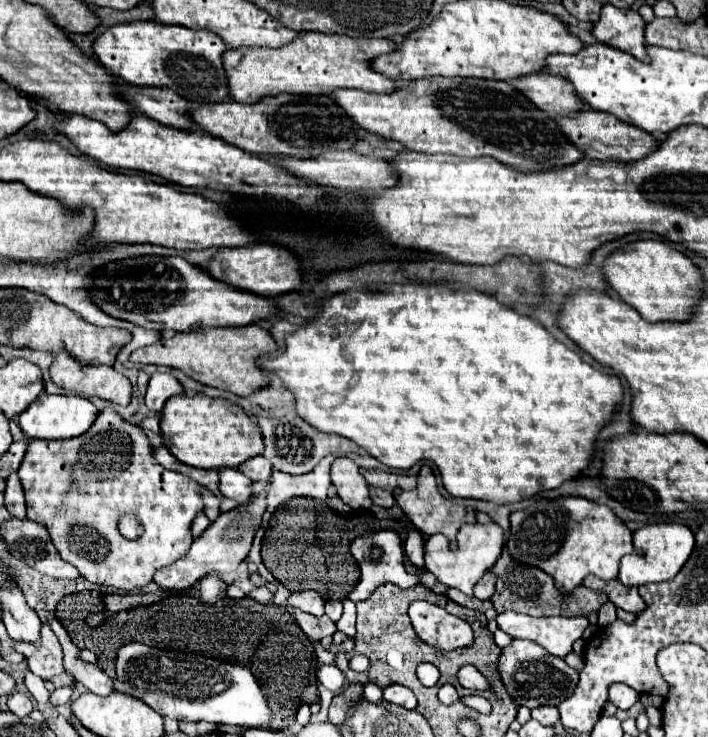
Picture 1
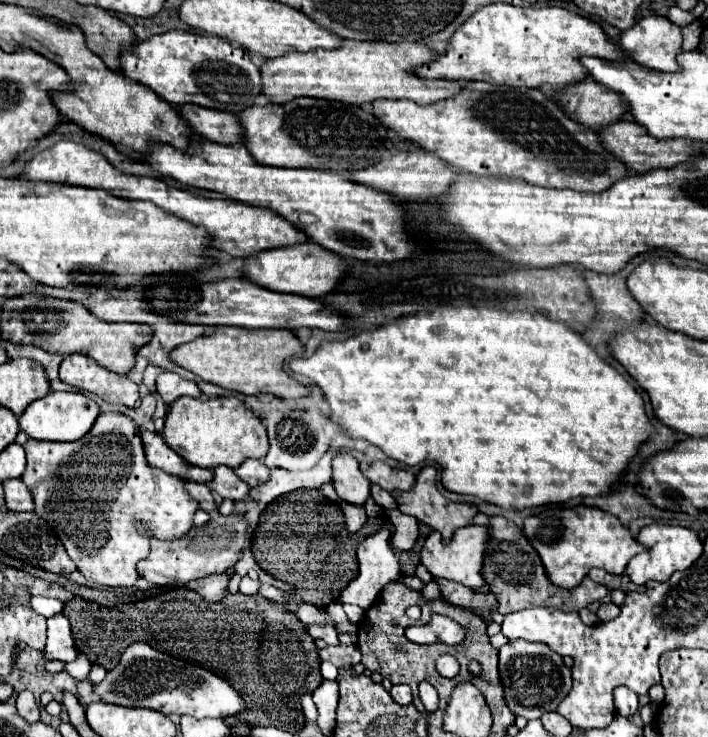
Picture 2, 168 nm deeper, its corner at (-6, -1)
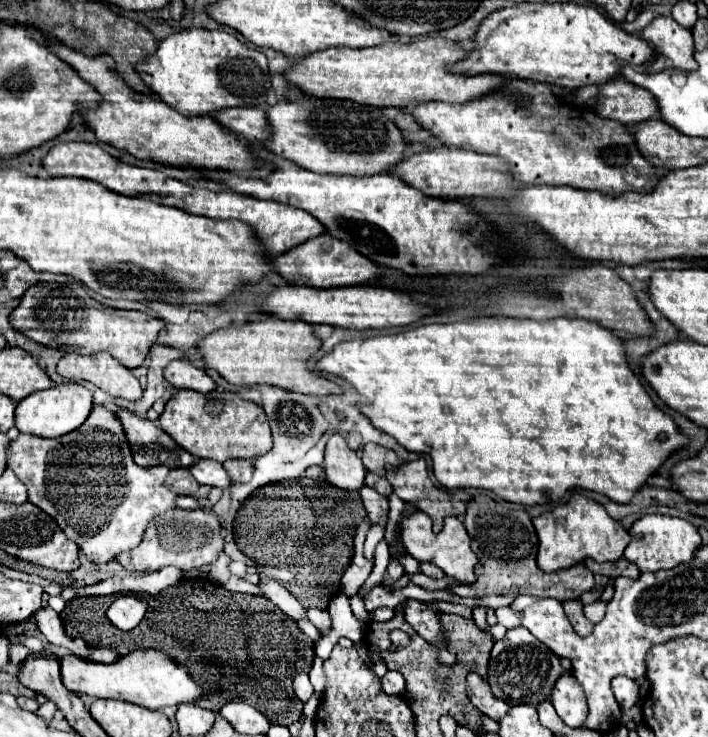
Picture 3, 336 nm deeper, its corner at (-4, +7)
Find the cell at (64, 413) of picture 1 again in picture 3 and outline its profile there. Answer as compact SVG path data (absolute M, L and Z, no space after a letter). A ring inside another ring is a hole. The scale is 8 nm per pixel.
M62 383L44 391L36 391L22 399L16 407L16 427L20 433L38 437L62 437L80 427L92 411L92 393L78 383Z

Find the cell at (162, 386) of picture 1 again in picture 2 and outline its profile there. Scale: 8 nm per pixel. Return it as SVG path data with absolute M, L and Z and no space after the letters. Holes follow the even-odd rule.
M164 371L158 381L156 381L156 387L158 387L158 395L170 405L172 401L176 401L178 397L200 397L202 391L198 389L198 385L194 381L188 381L188 379L182 379L178 373L170 373L170 371Z

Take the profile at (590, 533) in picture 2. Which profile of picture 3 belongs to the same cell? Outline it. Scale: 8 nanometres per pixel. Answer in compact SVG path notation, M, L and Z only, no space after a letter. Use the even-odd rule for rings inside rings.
M574 493L568 503L558 505L554 511L534 517L532 523L538 533L538 543L540 543L538 567L546 573L570 569L572 565L584 561L586 557L598 563L618 561L624 555L624 549L628 547L628 543L632 541L630 533L618 521L614 521L600 503L580 493Z

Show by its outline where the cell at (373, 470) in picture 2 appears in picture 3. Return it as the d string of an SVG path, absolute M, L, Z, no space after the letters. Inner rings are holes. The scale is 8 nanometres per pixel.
M364 445L362 449L362 463L366 469L374 471L376 475L386 475L386 451L384 447L380 445Z

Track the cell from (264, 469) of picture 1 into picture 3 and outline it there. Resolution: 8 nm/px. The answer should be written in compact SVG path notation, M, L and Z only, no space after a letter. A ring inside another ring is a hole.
M228 459L224 461L224 469L228 471L234 483L250 481L254 475L254 461L252 459Z

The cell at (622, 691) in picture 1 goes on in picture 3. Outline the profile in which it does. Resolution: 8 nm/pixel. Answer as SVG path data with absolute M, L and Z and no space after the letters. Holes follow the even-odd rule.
M614 677L612 679L612 691L614 691L614 697L620 703L622 711L630 709L632 705L636 705L640 701L638 685L636 685L636 681L632 681L628 677Z

